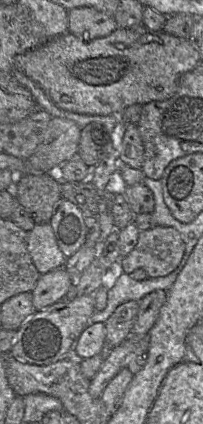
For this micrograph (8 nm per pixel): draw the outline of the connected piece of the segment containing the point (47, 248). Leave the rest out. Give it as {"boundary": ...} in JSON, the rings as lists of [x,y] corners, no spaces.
{"boundary":[[[49,223],[36,224],[28,232],[27,250],[41,275],[64,267],[67,259],[60,250],[53,229]]]}

